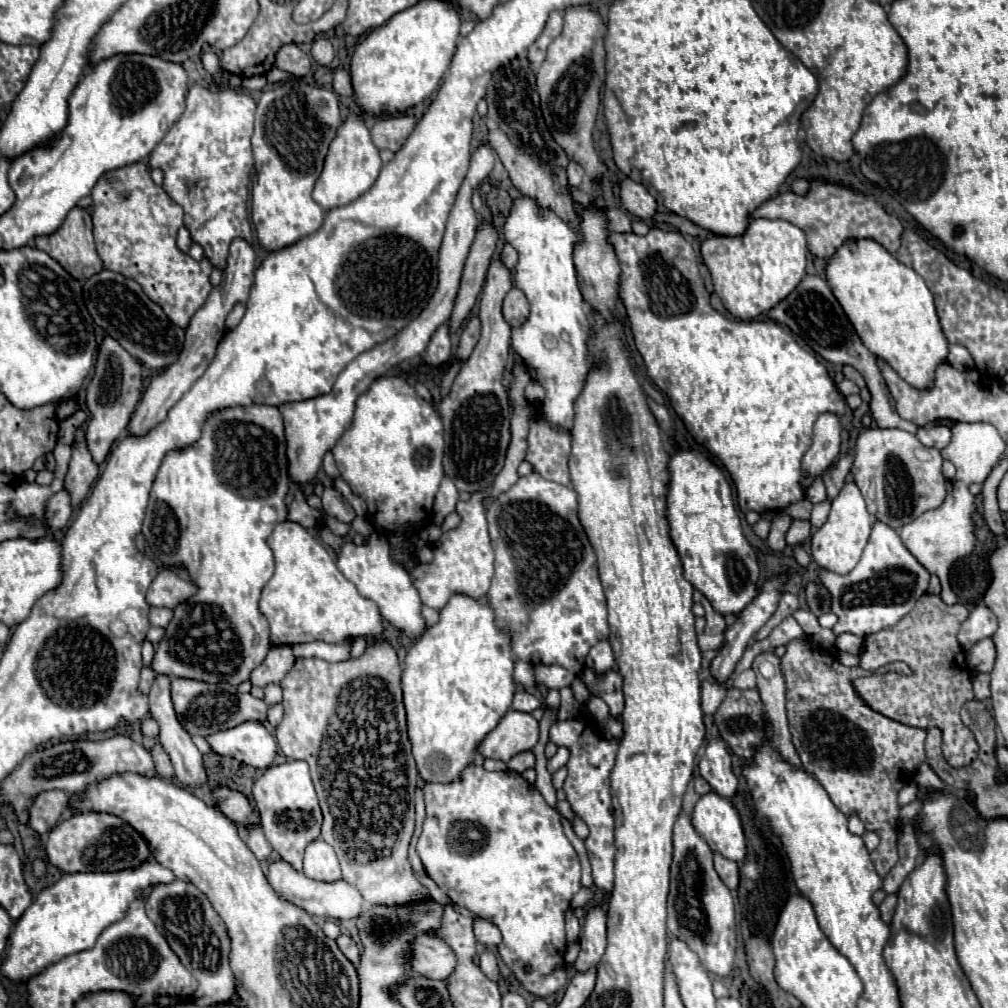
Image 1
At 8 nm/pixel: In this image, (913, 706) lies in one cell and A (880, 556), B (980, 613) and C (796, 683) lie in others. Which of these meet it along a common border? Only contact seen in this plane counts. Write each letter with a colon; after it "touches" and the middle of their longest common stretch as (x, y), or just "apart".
A: touches (898, 620)
B: touches (959, 631)
C: touches (879, 711)

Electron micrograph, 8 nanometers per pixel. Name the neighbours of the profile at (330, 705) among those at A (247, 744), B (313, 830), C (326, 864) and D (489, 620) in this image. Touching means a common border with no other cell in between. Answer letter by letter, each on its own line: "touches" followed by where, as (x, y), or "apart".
A: touches (275, 740)
B: touches (314, 789)
C: touches (334, 853)
D: touches (406, 724)

